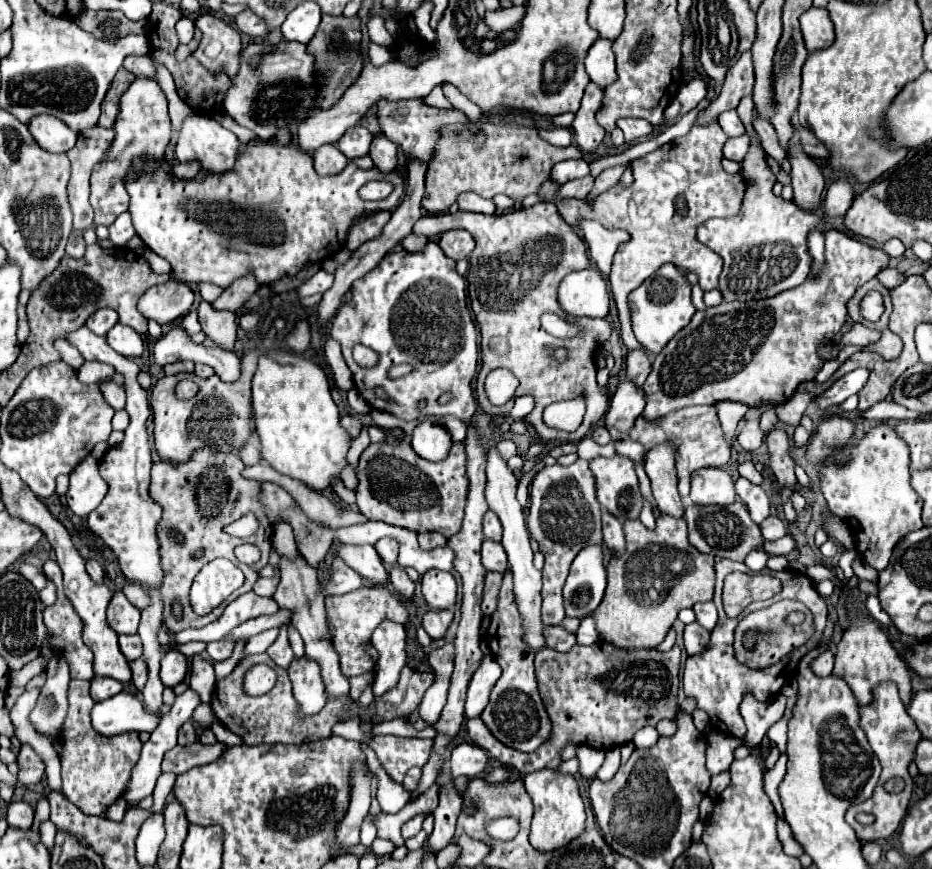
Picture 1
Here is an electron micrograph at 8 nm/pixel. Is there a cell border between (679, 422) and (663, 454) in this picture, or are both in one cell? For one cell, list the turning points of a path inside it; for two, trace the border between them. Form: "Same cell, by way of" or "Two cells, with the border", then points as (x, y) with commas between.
Two cells, with the border (645, 456), (647, 456), (648, 451), (651, 451), (655, 446), (658, 445), (670, 444), (674, 448), (677, 488), (679, 494), (685, 500)

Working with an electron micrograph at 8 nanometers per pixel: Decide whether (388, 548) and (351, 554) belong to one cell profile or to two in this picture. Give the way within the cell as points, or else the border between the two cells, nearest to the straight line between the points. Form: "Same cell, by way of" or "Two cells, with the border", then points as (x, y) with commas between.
Two cells, with the border (374, 546), (374, 549), (376, 550), (376, 553), (380, 556), (380, 559), (382, 559), (383, 564), (387, 565), (389, 568)

